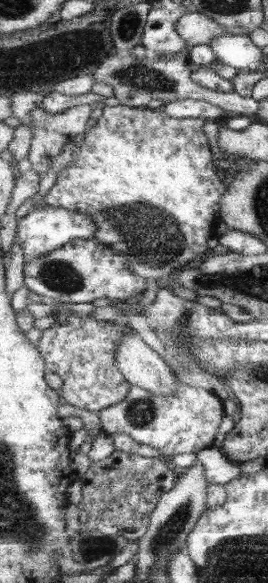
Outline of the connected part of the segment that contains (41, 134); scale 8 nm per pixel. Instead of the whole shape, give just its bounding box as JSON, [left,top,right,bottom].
[28,104,99,176]

